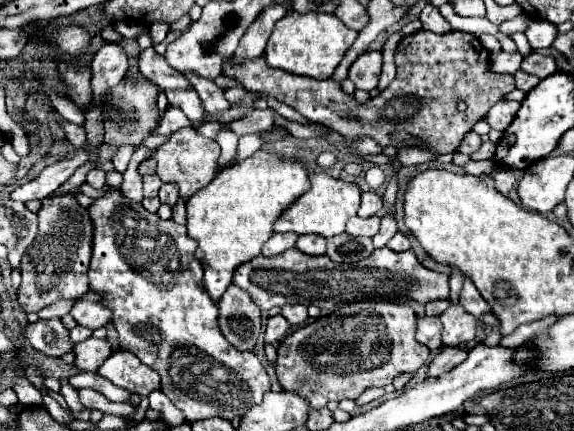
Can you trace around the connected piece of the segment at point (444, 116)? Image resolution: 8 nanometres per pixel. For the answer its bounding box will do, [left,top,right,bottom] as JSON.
[223,30,515,154]

